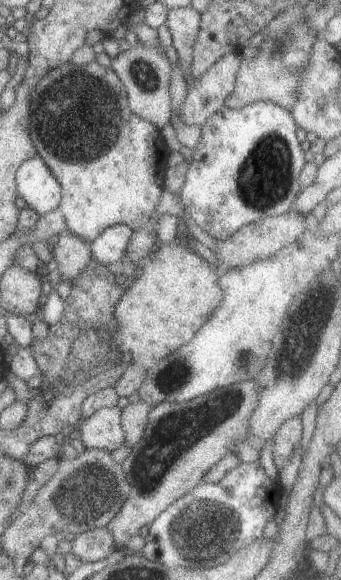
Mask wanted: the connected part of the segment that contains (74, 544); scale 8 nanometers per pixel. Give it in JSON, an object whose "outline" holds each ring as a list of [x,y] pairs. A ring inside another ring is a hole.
{"outline":[[[105,527],[89,529],[72,536],[70,553],[82,563],[92,563],[115,550],[111,533]]]}

